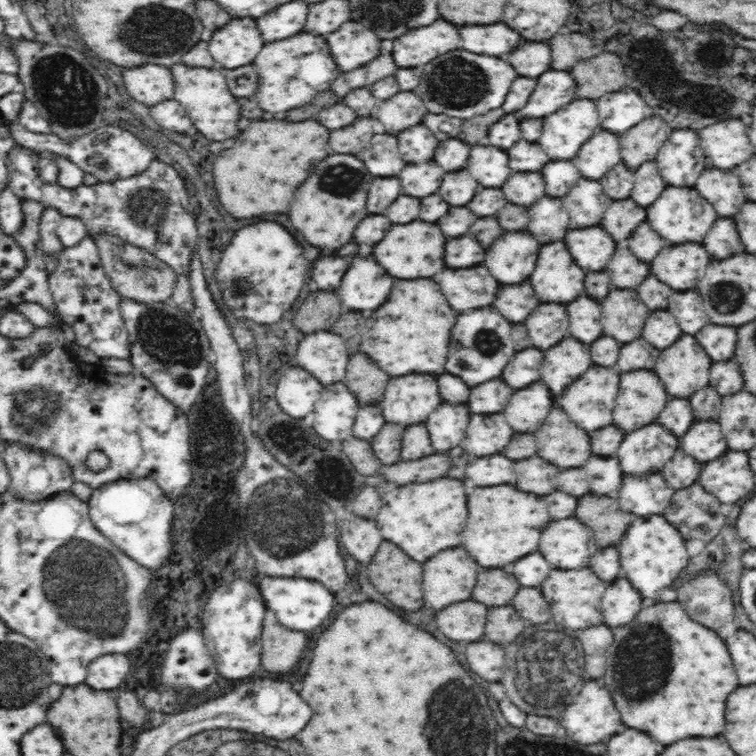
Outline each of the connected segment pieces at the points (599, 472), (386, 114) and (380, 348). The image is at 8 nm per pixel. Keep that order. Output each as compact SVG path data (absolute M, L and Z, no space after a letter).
M592 456L586 466L586 478L592 494L610 494L620 488L622 472L616 458L598 458Z
M400 92L390 100L382 102L376 110L376 118L382 122L386 132L400 132L406 126L420 124L426 116L422 98L414 92Z
M432 278L400 280L394 284L390 298L372 314L372 348L362 348L390 376L410 372L442 374L450 344L450 330L456 322L456 312L448 306L438 284Z

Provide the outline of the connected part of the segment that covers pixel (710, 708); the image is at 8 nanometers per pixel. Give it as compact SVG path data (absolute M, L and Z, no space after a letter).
M658 602L638 612L630 624L614 628L612 634L614 644L608 648L608 664L602 680L604 688L610 690L618 712L622 714L622 722L628 728L648 732L648 736L664 746L682 738L718 736L724 732L726 696L740 684L734 674L728 648L714 630L708 630L702 624L690 620L678 602Z

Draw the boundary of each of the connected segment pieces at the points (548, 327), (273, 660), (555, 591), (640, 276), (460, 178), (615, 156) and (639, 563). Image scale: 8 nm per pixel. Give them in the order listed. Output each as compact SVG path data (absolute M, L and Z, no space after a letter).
M540 304L524 322L532 344L540 350L548 350L568 334L568 316L562 304Z
M267 609L261 634L261 666L268 672L286 672L296 666L304 650L306 634L282 628L275 612Z
M582 568L582 570L552 570L548 574L548 578L542 582L542 592L544 598L550 600L550 608L552 608L552 616L558 624L568 626L572 630L578 628L588 628L588 626L598 626L602 624L602 608L600 608L600 600L602 594L606 590L606 582L602 582L594 572L590 572L590 568Z
M626 242L616 244L616 252L606 266L606 272L616 288L636 288L650 276L650 266L640 262L626 246Z
M466 170L450 172L444 176L444 182L440 186L440 196L452 206L464 206L474 198L478 186L480 184L470 176L470 172Z
M608 130L596 132L580 148L578 156L574 158L574 164L580 170L580 174L584 178L592 178L592 180L602 178L618 162L622 162L620 148L618 148L618 136Z
M652 516L650 522L636 520L628 532L628 538L620 544L620 564L624 576L642 594L642 598L658 600L658 592L672 586L680 572L688 566L688 552L684 548L684 537L664 516Z

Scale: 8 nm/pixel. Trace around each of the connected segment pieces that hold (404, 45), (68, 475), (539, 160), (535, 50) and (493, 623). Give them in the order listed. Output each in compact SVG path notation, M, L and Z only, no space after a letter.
M436 20L430 26L420 30L410 30L394 42L394 60L400 68L414 68L428 64L448 50L462 48L462 38L458 36L456 26L446 20Z
M6 444L2 458L11 477L10 491L14 492L18 499L26 499L30 503L69 490L75 482L67 461L56 454L27 450L20 444Z
M518 140L510 150L510 168L514 172L538 172L544 168L544 164L550 162L550 158L546 156L546 152L534 142L526 142L526 140Z
M528 42L506 54L504 60L512 64L520 76L536 78L550 68L550 48L540 42Z
M502 606L502 608L492 608L488 612L488 620L486 620L486 640L498 640L498 644L502 642L510 642L514 640L520 632L524 632L524 620L518 616L518 612L512 606Z

